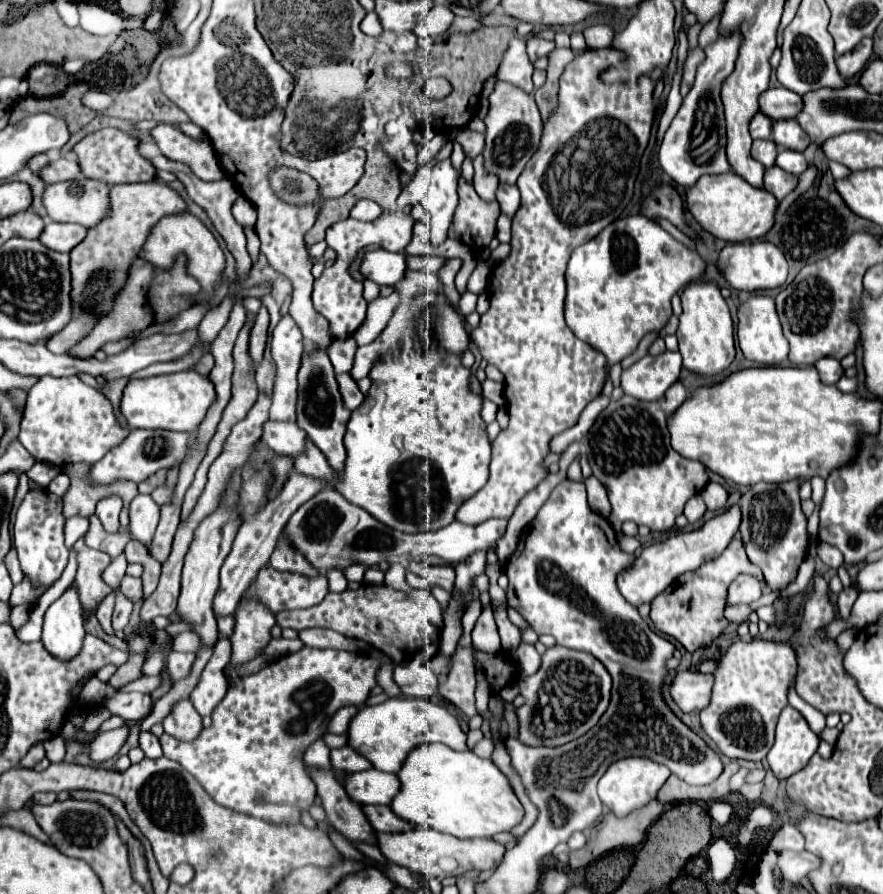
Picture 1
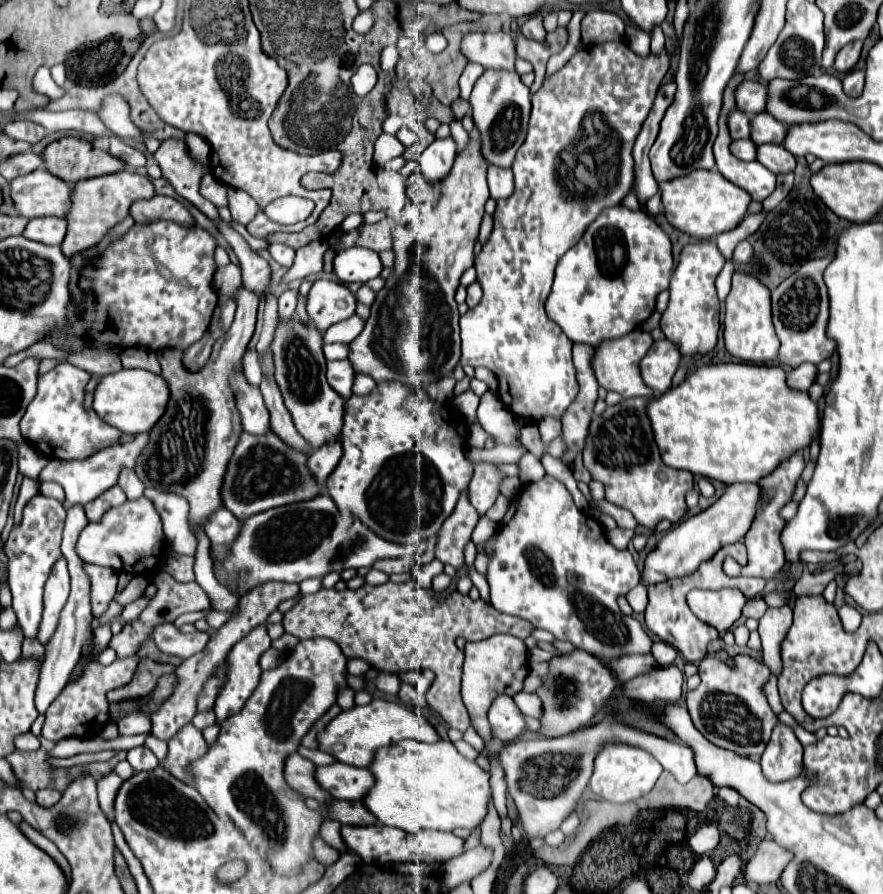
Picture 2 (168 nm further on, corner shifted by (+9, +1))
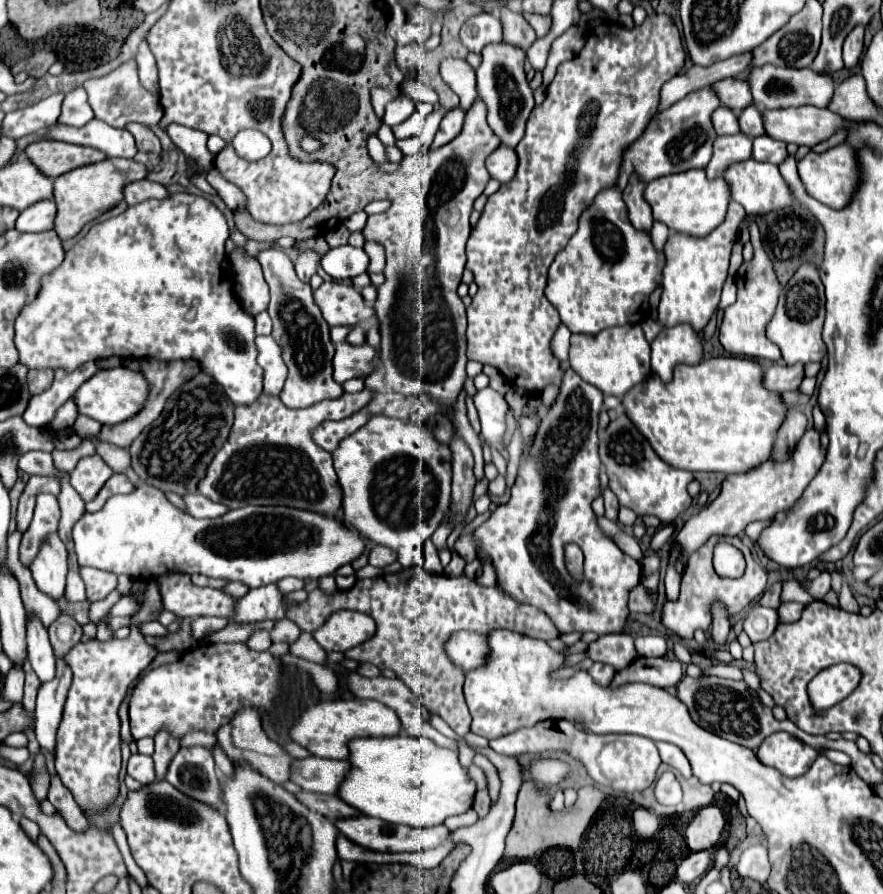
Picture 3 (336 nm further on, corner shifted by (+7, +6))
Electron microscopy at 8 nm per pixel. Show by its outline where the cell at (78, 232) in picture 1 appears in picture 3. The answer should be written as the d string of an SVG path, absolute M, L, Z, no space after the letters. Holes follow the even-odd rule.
M38 201L36 205L24 209L16 221L16 229L22 233L42 233L54 229L56 205L54 201Z

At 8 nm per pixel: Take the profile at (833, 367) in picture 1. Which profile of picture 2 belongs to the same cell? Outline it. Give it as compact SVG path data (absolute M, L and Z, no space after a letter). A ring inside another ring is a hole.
M806 362L798 366L796 370L788 370L786 374L786 384L794 390L808 390L816 380L816 366Z

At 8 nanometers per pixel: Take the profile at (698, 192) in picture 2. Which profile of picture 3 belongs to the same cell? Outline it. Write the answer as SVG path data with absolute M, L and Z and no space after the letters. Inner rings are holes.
M688 169L684 173L674 173L650 181L644 197L652 205L654 219L666 223L670 229L686 235L708 235L726 217L730 203L730 185L724 177L708 179L704 169Z

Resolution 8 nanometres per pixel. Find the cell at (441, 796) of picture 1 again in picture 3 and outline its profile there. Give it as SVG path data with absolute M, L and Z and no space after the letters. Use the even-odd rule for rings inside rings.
M396 735L396 737L364 737L364 739L352 739L350 745L350 773L344 779L344 785L340 787L340 797L348 801L348 805L360 809L364 815L378 817L388 823L400 823L410 827L434 827L444 823L444 819L452 815L462 815L468 809L472 809L474 795L476 795L476 783L470 777L468 769L460 765L458 753L446 747L438 747L430 739L422 737L410 737L410 735Z

